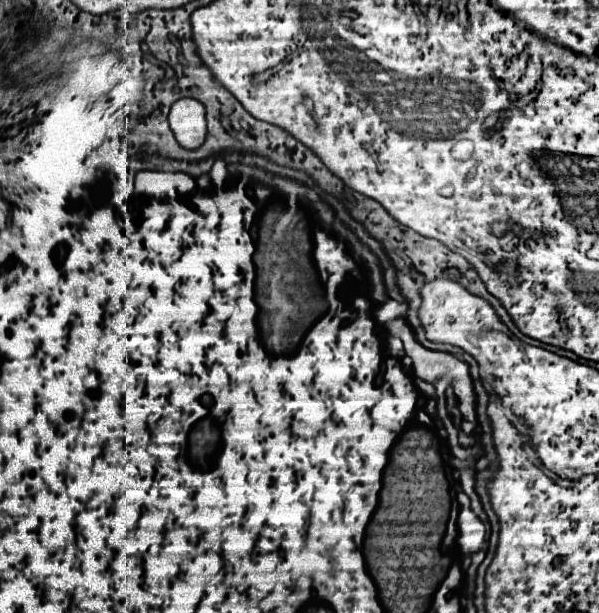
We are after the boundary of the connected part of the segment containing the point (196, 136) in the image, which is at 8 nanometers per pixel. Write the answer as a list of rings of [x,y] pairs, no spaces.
[[[182,98],[174,102],[168,114],[168,122],[176,142],[182,148],[194,150],[206,140],[206,112],[204,106],[194,98]]]

